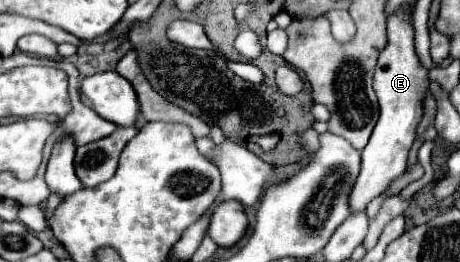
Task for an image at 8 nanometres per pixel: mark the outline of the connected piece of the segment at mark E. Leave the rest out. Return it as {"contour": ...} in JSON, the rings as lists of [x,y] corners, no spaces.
{"contour":[[[387,17],[387,45],[379,55],[373,79],[381,115],[367,147],[361,151],[361,173],[349,193],[351,213],[365,211],[369,201],[379,197],[407,167],[407,153],[415,141],[417,121],[421,121],[421,101],[429,87],[429,69],[421,67],[417,57],[415,29],[411,23],[413,21],[401,21],[401,17]]]}

